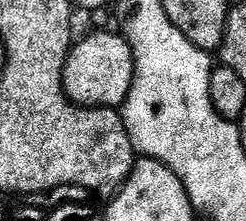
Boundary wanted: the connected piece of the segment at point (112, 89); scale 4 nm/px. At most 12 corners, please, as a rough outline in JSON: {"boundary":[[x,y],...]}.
{"boundary":[[97,30],[71,48],[62,85],[82,108],[119,108],[131,45]]}

